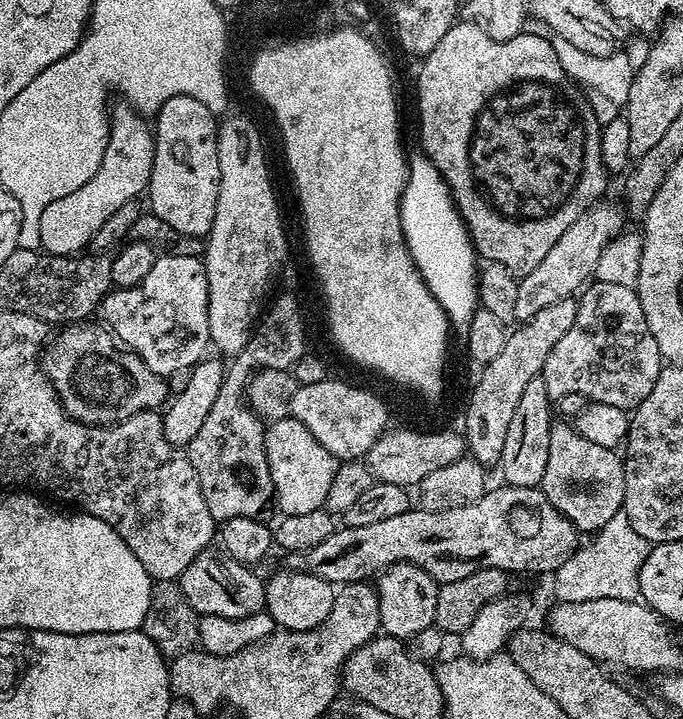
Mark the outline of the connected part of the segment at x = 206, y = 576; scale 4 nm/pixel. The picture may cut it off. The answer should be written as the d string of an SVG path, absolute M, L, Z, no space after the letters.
M205 550L178 573L178 585L196 614L241 620L255 612L265 611L265 581L259 580L252 572L255 571L249 565L229 562L223 555L215 556L212 550Z

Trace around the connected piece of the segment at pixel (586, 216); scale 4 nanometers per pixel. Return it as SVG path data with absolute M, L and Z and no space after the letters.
M608 199L597 201L584 211L574 223L570 224L570 228L559 236L557 242L550 248L550 253L546 254L542 262L534 270L521 277L514 314L517 321L523 322L532 319L538 311L546 306L569 299L595 273L602 250L612 239L620 235L626 226L624 224L625 209Z

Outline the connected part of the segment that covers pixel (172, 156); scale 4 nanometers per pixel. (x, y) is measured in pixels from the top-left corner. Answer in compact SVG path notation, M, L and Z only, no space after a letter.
M171 96L159 105L160 113L154 120L154 139L156 153L152 163L152 173L148 179L146 197L150 203L150 211L162 218L165 229L171 230L176 236L207 237L212 229L218 206L218 190L220 189L220 163L218 162L218 131L217 117L198 98L189 96Z

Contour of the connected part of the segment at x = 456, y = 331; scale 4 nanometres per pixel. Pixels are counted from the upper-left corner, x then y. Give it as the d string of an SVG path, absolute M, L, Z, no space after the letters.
M415 150L407 159L408 177L400 200L400 221L408 249L432 296L448 316L453 341L467 343L469 326L478 307L476 251L464 220L453 202L452 193L440 172L423 151Z

